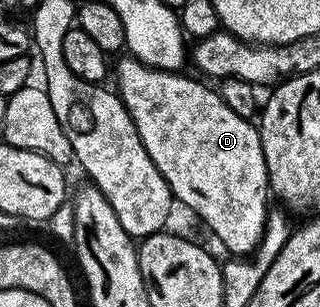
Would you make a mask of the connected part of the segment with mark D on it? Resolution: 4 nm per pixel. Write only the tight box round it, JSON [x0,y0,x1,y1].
[112,55,270,256]

